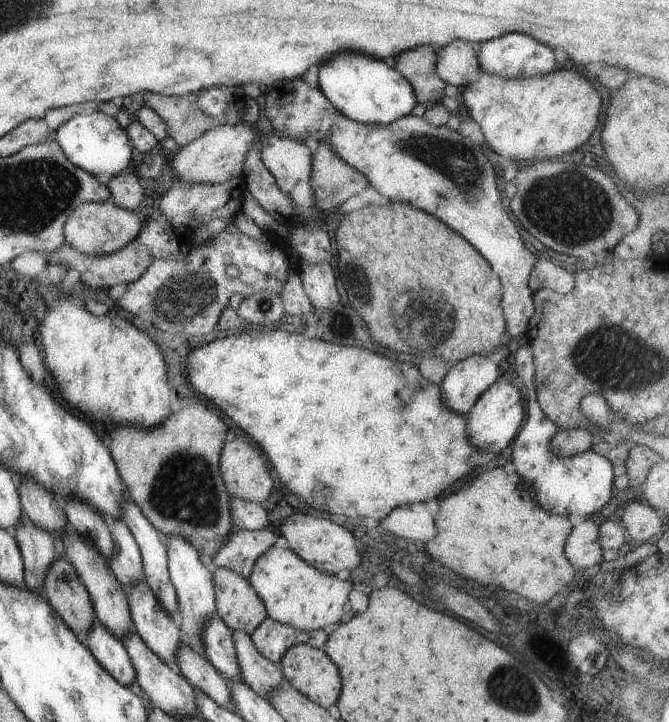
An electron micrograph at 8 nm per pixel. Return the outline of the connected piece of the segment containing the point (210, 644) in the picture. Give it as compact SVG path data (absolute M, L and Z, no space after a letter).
M213 616L204 623L201 644L205 651L205 658L225 680L243 682L234 644L232 629L221 619Z

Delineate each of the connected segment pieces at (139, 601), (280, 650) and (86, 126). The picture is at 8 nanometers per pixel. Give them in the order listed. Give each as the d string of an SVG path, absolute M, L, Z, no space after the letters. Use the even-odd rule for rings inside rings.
M143 580L136 585L125 587L125 590L134 632L141 637L147 648L159 657L159 660L169 666L175 666L176 654L180 644L184 643L178 620L176 617L172 617L162 607L162 604L159 604L159 601Z
M265 617L250 634L250 639L259 654L272 663L280 662L282 654L297 643L322 648L327 637L323 629L300 631L269 617Z
M98 110L87 115L73 115L56 128L54 141L73 166L103 179L133 168L137 158L125 130L119 127L114 118Z

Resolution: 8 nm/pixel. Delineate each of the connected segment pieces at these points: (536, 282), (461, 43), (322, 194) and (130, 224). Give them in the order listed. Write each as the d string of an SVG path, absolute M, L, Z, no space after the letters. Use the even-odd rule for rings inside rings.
M547 260L535 262L529 276L529 285L532 291L549 289L556 293L565 294L571 290L573 283L572 272L565 272Z
M452 40L436 48L434 69L436 75L447 85L462 85L462 78L468 74L480 73L476 52L480 44L464 40Z
M323 141L311 157L310 185L314 205L320 210L331 210L350 196L369 186L367 179L353 167L345 164Z
M112 202L81 203L63 224L63 244L84 255L108 255L131 242L143 227L144 214L116 207Z

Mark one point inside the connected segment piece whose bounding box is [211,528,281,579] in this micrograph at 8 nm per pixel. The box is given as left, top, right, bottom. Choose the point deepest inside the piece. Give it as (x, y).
(242, 548)

